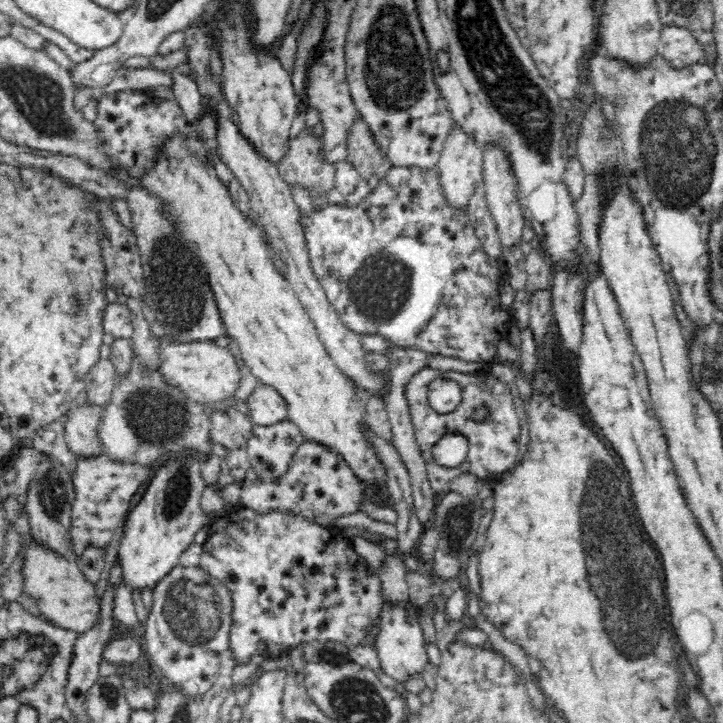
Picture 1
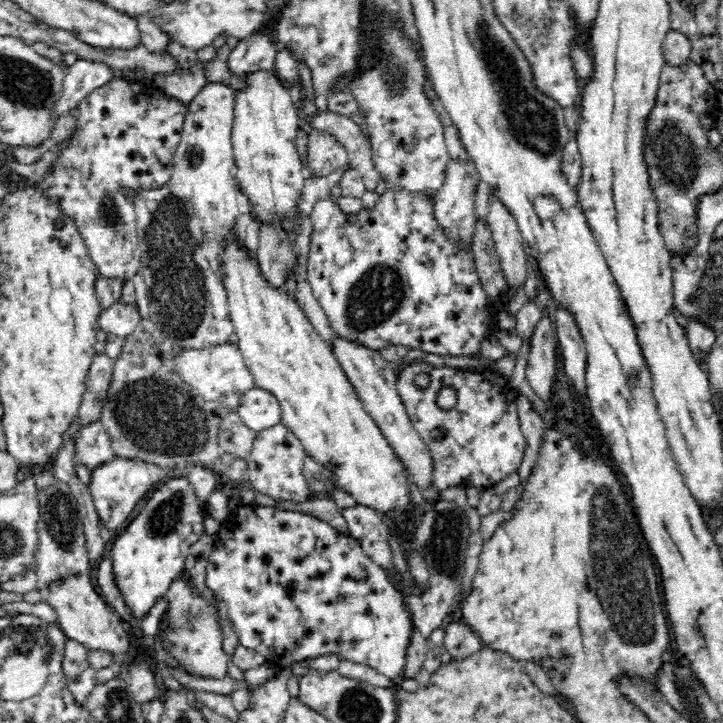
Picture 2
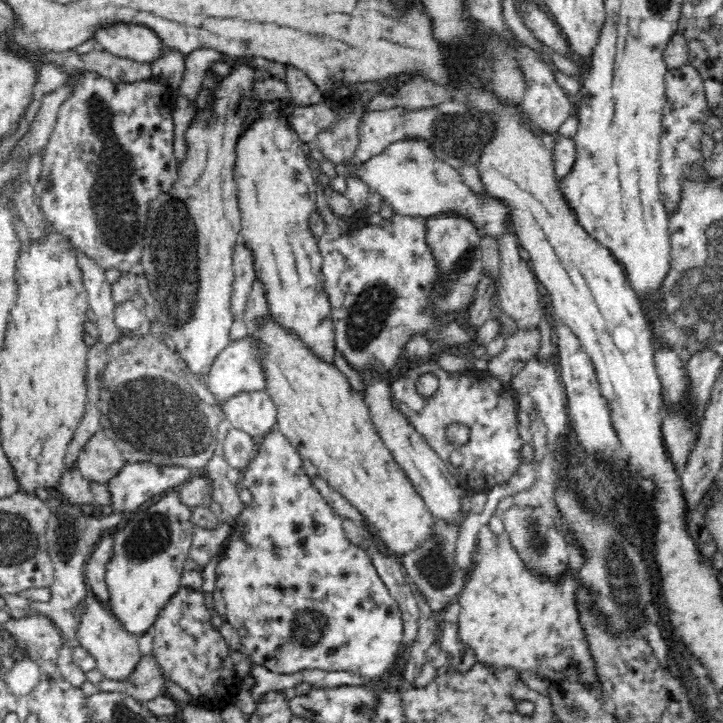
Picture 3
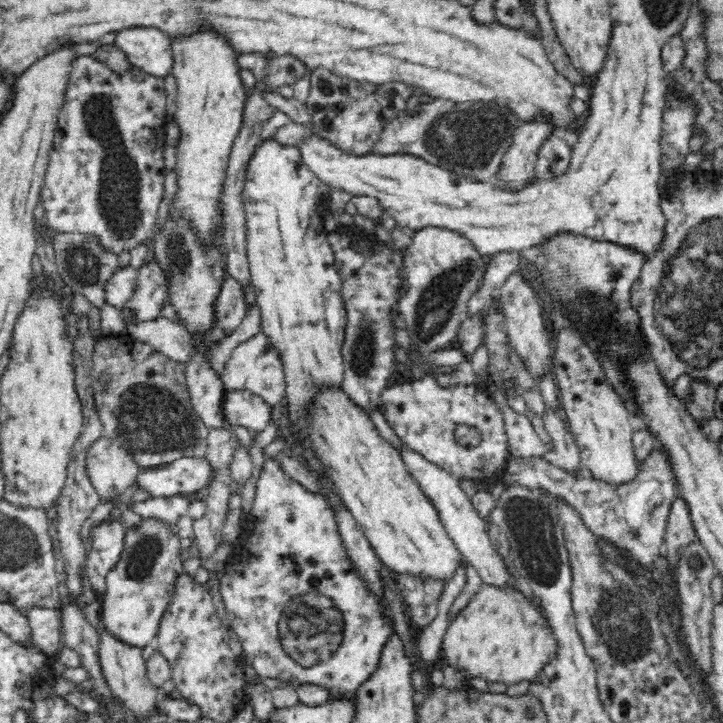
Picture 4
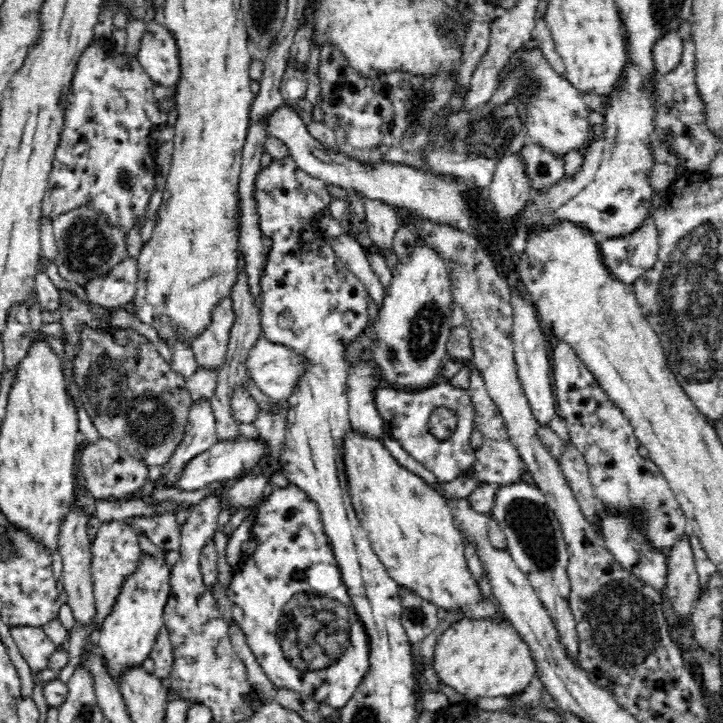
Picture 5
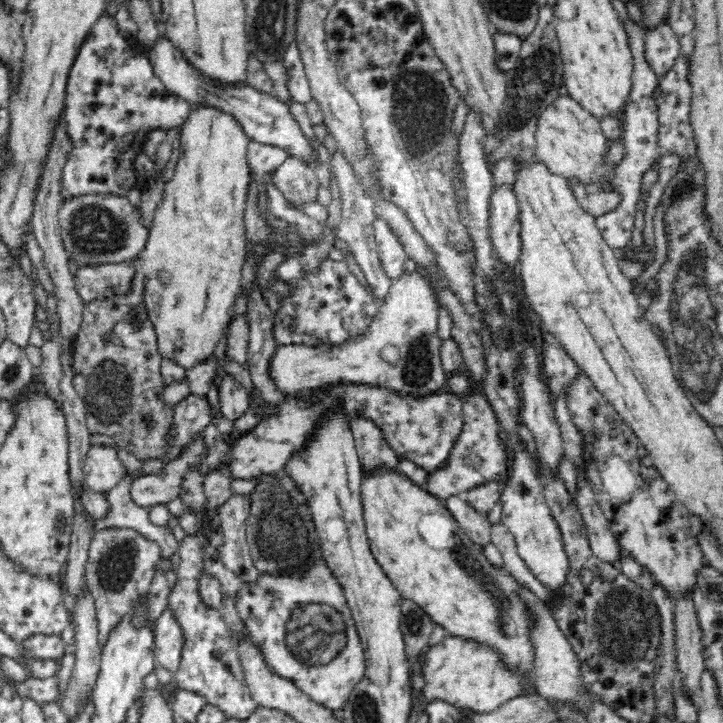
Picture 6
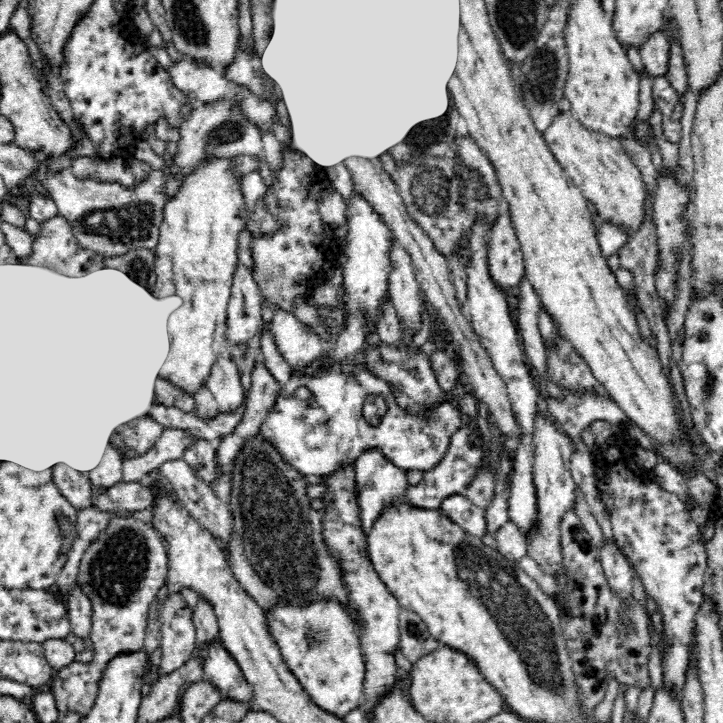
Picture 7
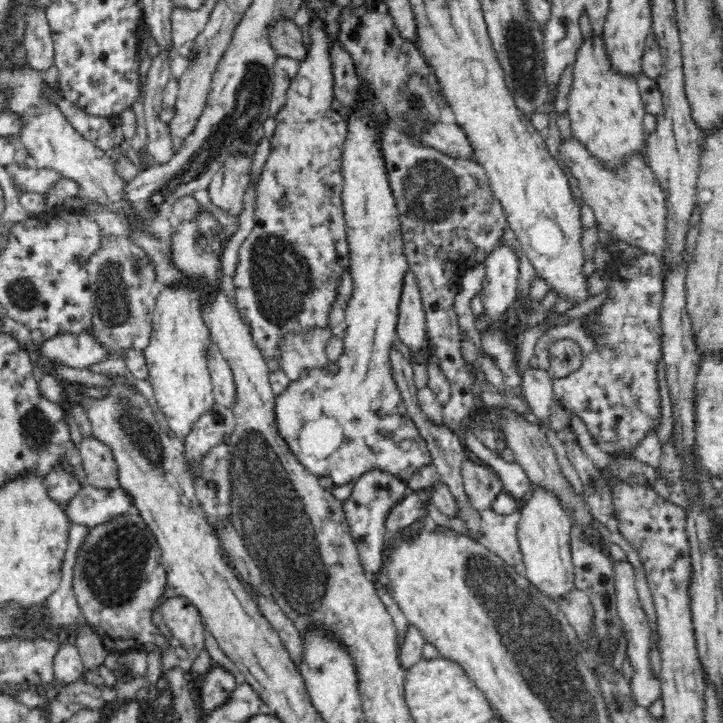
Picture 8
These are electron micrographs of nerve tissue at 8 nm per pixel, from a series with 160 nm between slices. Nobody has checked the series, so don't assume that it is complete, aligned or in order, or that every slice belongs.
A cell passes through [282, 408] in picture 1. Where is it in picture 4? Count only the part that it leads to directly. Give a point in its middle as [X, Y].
[244, 409]

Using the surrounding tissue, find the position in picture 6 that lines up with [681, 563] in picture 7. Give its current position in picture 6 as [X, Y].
[681, 563]

